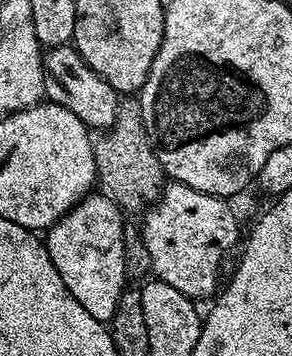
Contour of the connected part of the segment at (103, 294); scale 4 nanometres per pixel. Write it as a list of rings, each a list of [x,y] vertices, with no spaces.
[[[92,192],[73,206],[68,214],[58,218],[45,234],[45,245],[53,260],[53,268],[61,272],[65,288],[69,288],[73,300],[77,300],[89,316],[104,324],[110,323],[117,312],[117,304],[128,281],[124,221],[124,211],[113,199],[102,192]]]

